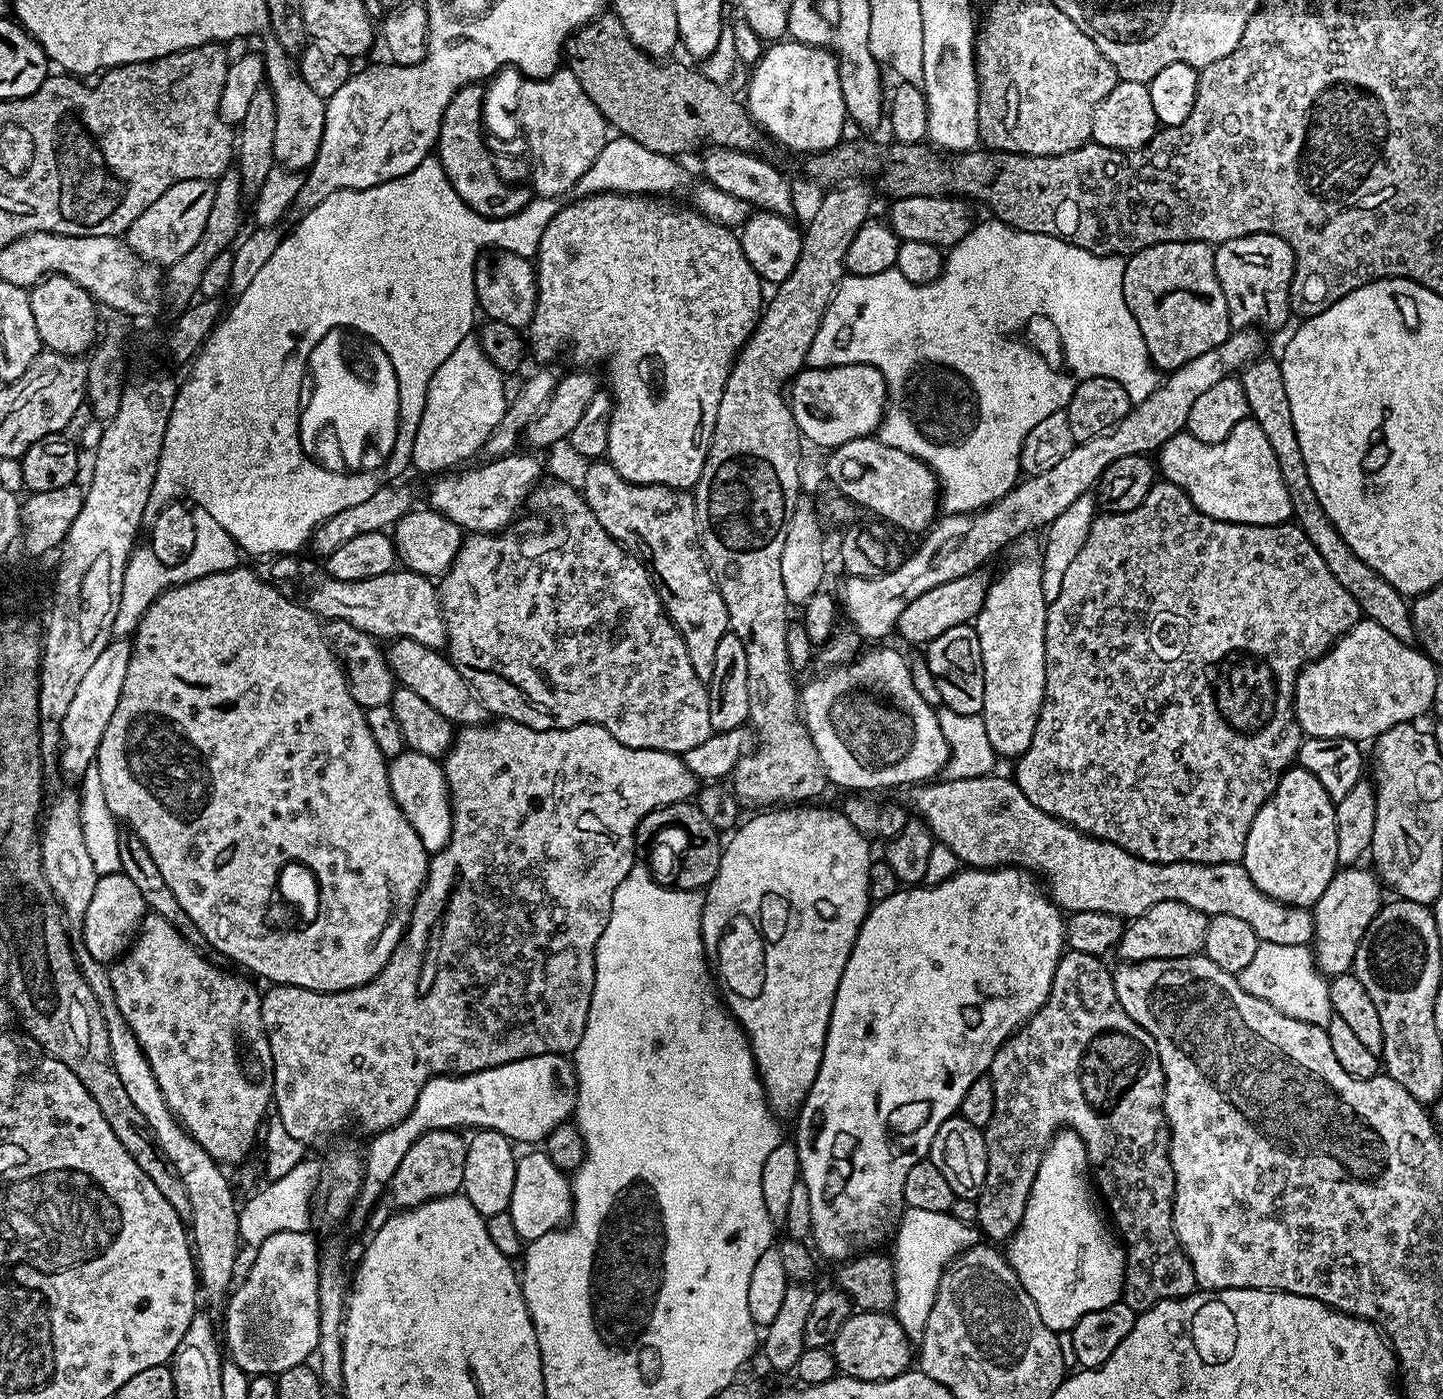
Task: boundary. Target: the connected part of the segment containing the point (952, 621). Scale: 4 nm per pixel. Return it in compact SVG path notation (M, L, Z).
M983 571L966 574L964 577L954 578L945 584L938 585L932 590L909 602L901 617L898 618L895 631L908 644L927 646L934 638L938 638L946 630L954 626L972 624L976 615L982 610L984 599L988 593L989 577L983 576Z

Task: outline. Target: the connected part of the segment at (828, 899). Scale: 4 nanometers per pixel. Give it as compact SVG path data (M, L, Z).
M786 806L781 810L757 811L757 816L752 816L749 820L747 817L727 837L720 853L720 865L716 876L704 892L704 909L702 910L702 926L700 927L700 933L704 939L704 950L711 967L714 969L715 979L719 983L721 980L729 988L728 993L723 993L723 1003L732 1019L743 1028L745 1036L748 1037L748 1046L752 1050L752 1058L756 1062L760 1082L764 1086L764 1094L768 1097L768 1107L780 1118L785 1118L784 1116L792 1118L799 1113L810 1086L814 1086L814 1078L818 1078L818 1066L822 1066L824 1043L828 1033L830 1014L834 1006L834 994L838 990L842 970L850 958L850 950L854 950L858 930L865 918L868 917L870 907L868 887L870 886L870 866L874 859L874 853L872 853L871 846L868 845L871 844L869 837L856 830L843 811L831 812L828 808L808 807L812 806L797 808Z

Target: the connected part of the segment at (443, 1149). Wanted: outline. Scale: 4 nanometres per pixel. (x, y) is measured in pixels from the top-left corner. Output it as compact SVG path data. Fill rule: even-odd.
M450 1128L423 1132L410 1150L402 1154L402 1162L398 1162L398 1170L392 1172L390 1185L390 1200L397 1209L416 1208L443 1196L455 1196L463 1189L468 1140L460 1136L459 1131Z

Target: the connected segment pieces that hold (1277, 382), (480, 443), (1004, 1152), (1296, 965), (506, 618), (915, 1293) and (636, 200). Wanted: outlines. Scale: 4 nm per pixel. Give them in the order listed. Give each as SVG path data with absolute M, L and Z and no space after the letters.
M1276 358L1268 359L1254 360L1247 368L1243 369L1242 383L1251 419L1255 420L1258 426L1262 426L1262 434L1266 434L1266 442L1270 442L1270 450L1274 450L1274 458L1278 462L1282 482L1286 482L1286 494L1290 494L1290 506L1295 523L1306 534L1306 538L1310 538L1314 550L1318 550L1318 554L1322 554L1322 562L1326 562L1330 574L1334 574L1334 578L1338 578L1338 582L1342 582L1342 590L1349 592L1354 598L1354 602L1358 602L1361 613L1367 619L1378 622L1378 626L1382 626L1382 630L1390 630L1390 634L1394 634L1394 638L1398 638L1402 643L1412 644L1417 639L1418 633L1412 624L1412 610L1409 601L1401 596L1398 590L1394 590L1394 586L1390 586L1390 582L1386 582L1386 578L1382 578L1382 574L1378 574L1370 566L1366 566L1366 562L1362 562L1358 558L1358 554L1354 554L1354 550L1350 550L1350 546L1342 538L1342 534L1338 534L1334 522L1330 522L1326 510L1322 510L1322 502L1318 502L1318 494L1314 494L1314 486L1310 486L1310 474L1306 470L1306 462L1302 458L1302 446L1298 446L1298 434L1294 430L1294 418L1290 414L1290 398L1286 398L1286 382L1282 382L1280 361Z
M469 335L454 348L453 354L450 354L434 372L427 388L426 406L420 419L418 434L415 435L415 442L412 443L411 465L414 470L416 468L422 472L436 472L432 474L448 472L483 449L490 434L504 417L508 405L502 379L503 373L485 355L477 337Z
M1065 951L1054 970L1047 1002L994 1054L990 1069L994 1114L982 1129L988 1165L982 1190L975 1199L978 1206L976 1224L983 1235L985 1232L989 1236L989 1241L1011 1240L1022 1222L1030 1186L1034 1174L1038 1174L1040 1159L1044 1157L1048 1143L1061 1128L1074 1129L1084 1139L1095 1187L1106 1201L1111 1223L1126 1249L1122 1302L1139 1314L1163 1300L1190 1296L1197 1291L1198 1285L1190 1258L1176 1236L1172 1217L1176 1179L1168 1160L1164 1071L1158 1058L1158 1046L1152 1035L1122 1010L1114 990L1112 972L1104 963L1098 956Z
M1261 942L1250 966L1238 973L1238 979L1246 994L1254 994L1254 998L1270 1002L1274 1010L1282 1010L1282 1014L1289 1018L1298 1018L1319 1028L1327 1028L1334 1015L1328 980L1316 967L1316 957L1309 945L1278 946Z
M541 483L532 489L526 501L527 511L532 511L529 516L521 515L511 527L499 534L472 534L461 543L460 553L438 584L440 609L444 611L444 629L448 631L447 655L473 688L483 690L487 684L492 684L492 696L500 707L501 717L516 720L540 732L551 728L573 728L579 724L597 724L610 730L618 742L631 748L649 748L677 754L706 742L706 738L710 738L713 733L708 689L705 681L694 674L686 642L664 610L652 572L643 563L640 565L633 553L625 551L623 545L602 528L577 489L564 483L549 483Z
M905 1207L894 1233L895 1240L896 1303L894 1315L909 1340L919 1342L924 1336L926 1318L930 1318L930 1310L938 1294L938 1282L942 1278L945 1266L955 1260L961 1252L978 1243L978 1232L975 1227L958 1222L951 1214Z
M601 192L594 196L586 196L583 198L573 199L573 204L566 208L561 207L557 211L555 218L550 222L550 226L546 226L546 234L542 234L542 242L540 249L536 251L534 257L534 267L536 269L536 309L532 315L532 322L526 329L526 340L530 345L530 352L537 356L540 360L552 360L564 347L569 344L572 347L573 365L576 366L592 366L588 364L596 364L599 360L604 360L604 364L608 367L608 384L610 395L614 401L612 405L612 417L608 419L608 451L606 460L612 464L613 469L619 476L631 484L648 485L661 484L662 487L668 487L679 490L695 489L696 484L700 481L700 475L704 469L704 463L708 457L708 446L712 439L712 431L716 425L718 418L718 402L722 402L722 390L728 381L728 373L732 371L733 364L736 363L736 357L739 356L741 348L748 343L753 332L756 331L757 324L760 323L760 314L762 311L762 301L765 299L760 275L754 270L754 266L750 266L750 262L746 258L746 254L740 245L739 235L732 231L729 227L722 224L717 224L715 220L710 220L706 216L701 216L699 211L688 208L675 208L672 204L663 204L663 199L649 198L644 194L621 194L618 192Z

